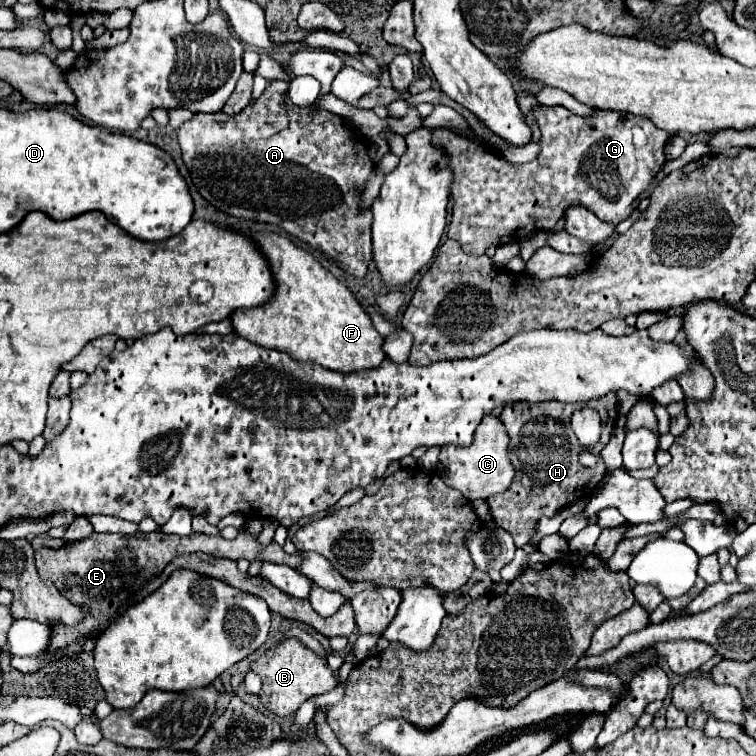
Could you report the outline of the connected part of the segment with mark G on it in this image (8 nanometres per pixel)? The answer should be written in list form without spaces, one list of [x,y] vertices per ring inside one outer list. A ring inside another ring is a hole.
[[[536,107],[532,111],[542,131],[542,151],[538,159],[534,159],[530,165],[510,165],[498,153],[488,151],[484,145],[476,145],[470,139],[456,137],[450,131],[442,131],[446,133],[442,137],[438,137],[438,129],[432,131],[434,143],[444,145],[454,171],[454,205],[452,221],[448,225],[448,237],[456,239],[470,255],[484,255],[484,251],[492,245],[498,247],[502,243],[518,243],[530,233],[554,227],[568,203],[582,203],[586,209],[596,213],[598,219],[618,225],[634,213],[638,195],[650,187],[652,179],[666,163],[662,151],[668,143],[668,133],[652,127],[648,119],[600,109],[594,111],[594,115],[590,117],[572,115],[564,107]]]

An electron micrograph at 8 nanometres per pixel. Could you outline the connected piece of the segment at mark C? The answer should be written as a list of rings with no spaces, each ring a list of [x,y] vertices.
[[[486,415],[478,425],[470,447],[442,447],[440,469],[436,469],[436,473],[448,487],[458,489],[470,501],[504,493],[514,479],[514,467],[508,459],[508,433],[504,423],[494,415]]]

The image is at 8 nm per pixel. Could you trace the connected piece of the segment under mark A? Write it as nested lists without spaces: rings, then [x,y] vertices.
[[[272,81],[266,91],[262,93],[262,97],[248,105],[242,113],[238,115],[224,115],[224,113],[216,113],[216,115],[194,115],[192,121],[186,121],[180,129],[178,129],[178,143],[180,143],[180,149],[182,149],[182,159],[190,171],[190,177],[192,177],[192,183],[196,185],[198,193],[208,201],[212,203],[216,209],[228,213],[228,215],[234,215],[238,219],[252,219],[252,221],[260,221],[260,223],[270,223],[270,225],[276,225],[280,229],[284,229],[286,233],[298,237],[300,241],[306,241],[308,245],[312,245],[314,249],[326,253],[328,257],[336,259],[338,263],[346,265],[342,267],[348,275],[354,275],[354,277],[364,277],[366,271],[368,271],[368,265],[372,261],[372,241],[370,241],[370,223],[372,223],[372,213],[370,211],[358,211],[358,203],[360,203],[360,197],[356,197],[364,187],[366,187],[366,181],[370,177],[370,173],[374,171],[374,165],[372,161],[368,159],[368,147],[366,143],[356,137],[350,129],[346,129],[342,123],[334,123],[336,115],[332,113],[326,113],[326,111],[320,111],[320,109],[312,109],[312,107],[306,107],[306,109],[300,109],[296,107],[294,103],[288,101],[288,97],[284,95],[284,81]]]

